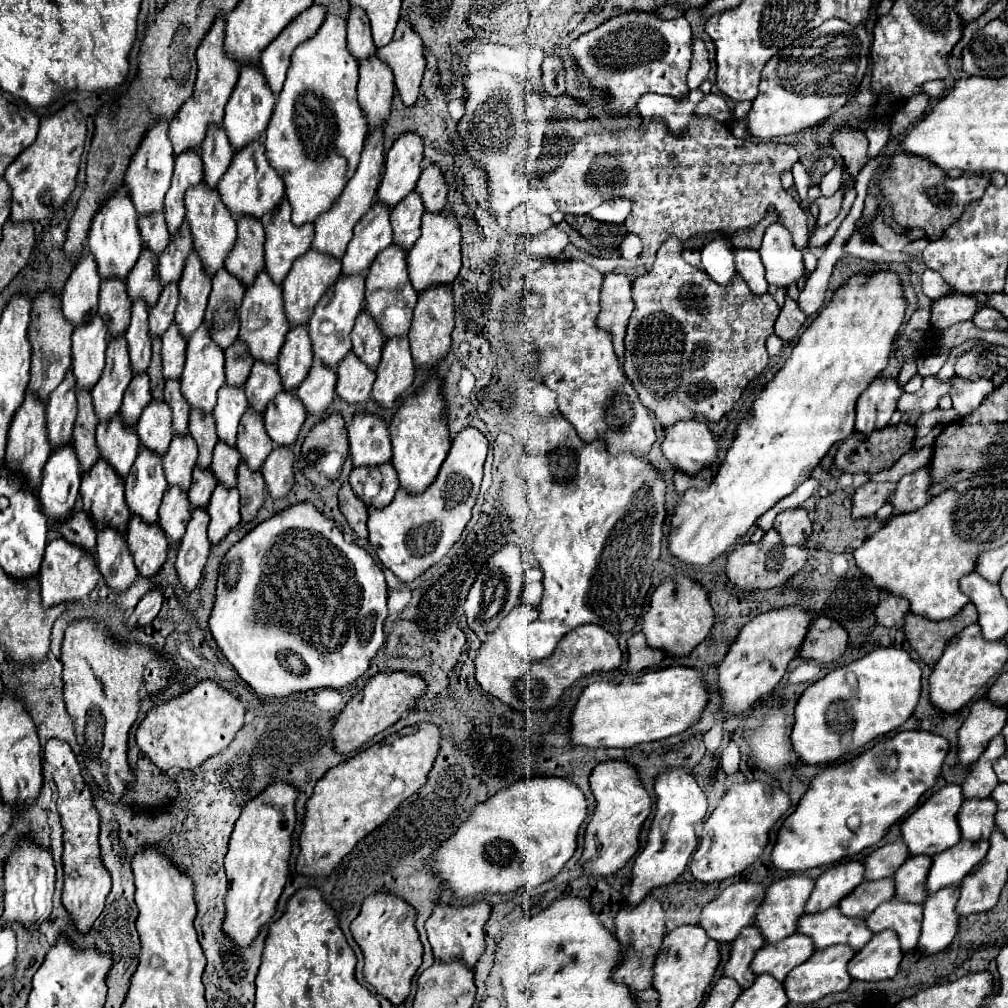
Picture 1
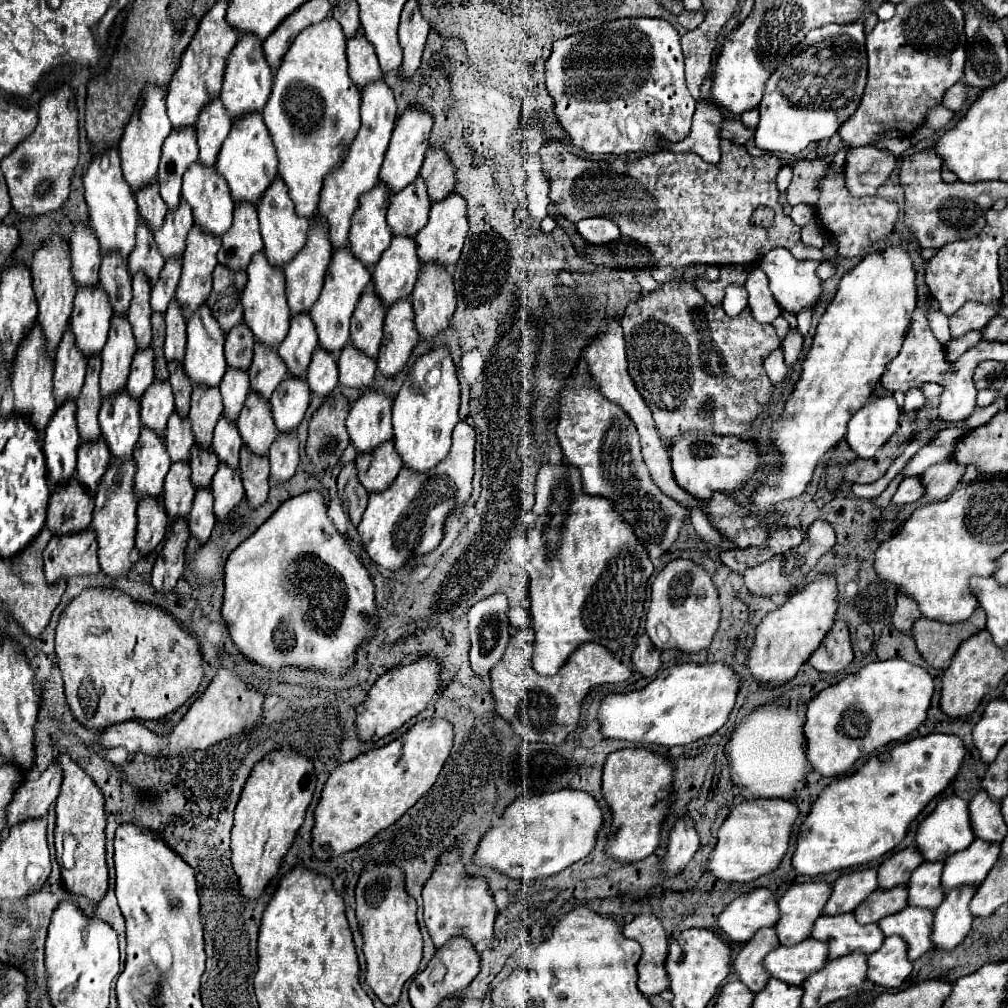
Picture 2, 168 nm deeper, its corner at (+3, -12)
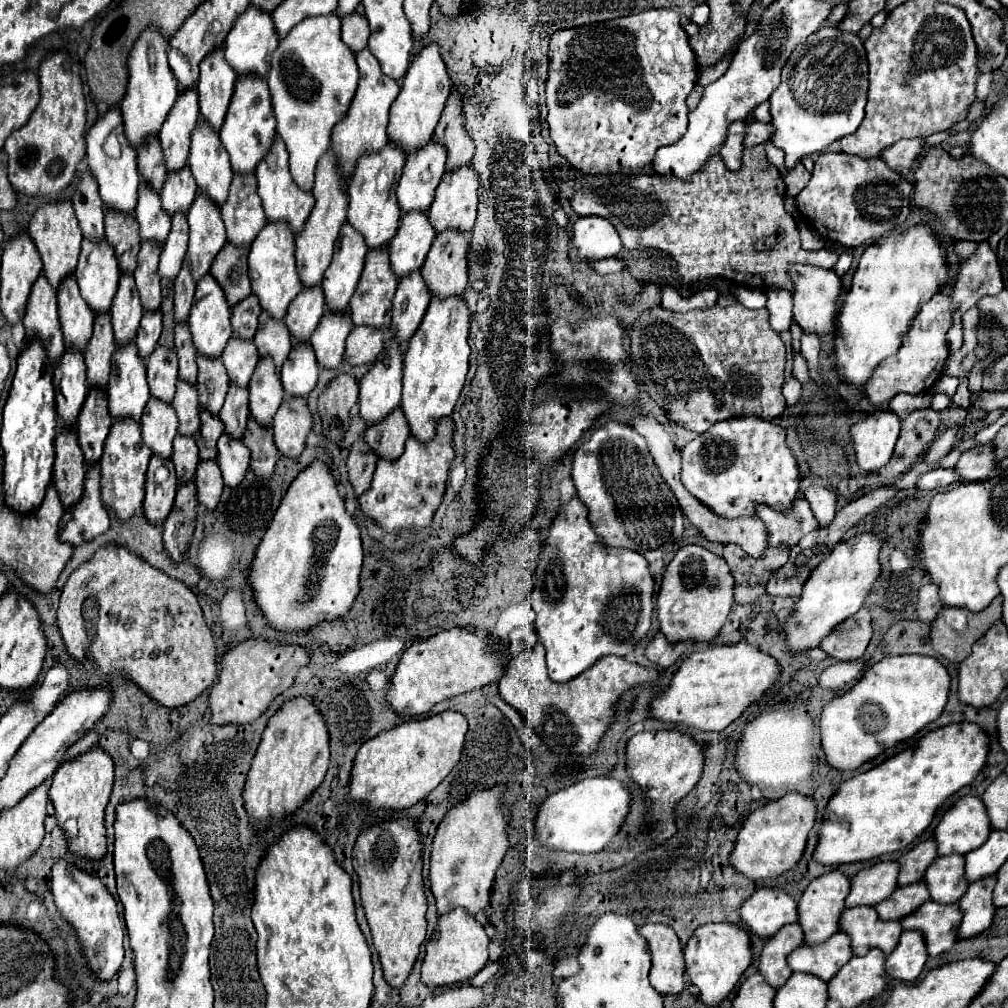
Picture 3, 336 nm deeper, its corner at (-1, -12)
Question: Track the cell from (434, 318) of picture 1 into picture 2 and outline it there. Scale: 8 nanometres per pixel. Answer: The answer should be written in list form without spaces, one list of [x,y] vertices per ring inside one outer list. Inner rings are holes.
[[[425,269],[425,273],[419,273],[411,303],[419,341],[433,341],[449,327],[449,317],[455,311],[451,273],[447,269],[445,273],[437,273],[437,269]]]

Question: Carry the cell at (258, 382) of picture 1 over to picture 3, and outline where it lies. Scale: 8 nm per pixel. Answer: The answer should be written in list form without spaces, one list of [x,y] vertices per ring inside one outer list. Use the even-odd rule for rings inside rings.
[[[265,311],[259,317],[259,327],[257,327],[253,341],[255,341],[261,357],[265,357],[265,355],[273,357],[277,369],[281,369],[285,357],[289,355],[289,351],[293,347],[291,333],[289,333],[285,321],[271,319]]]

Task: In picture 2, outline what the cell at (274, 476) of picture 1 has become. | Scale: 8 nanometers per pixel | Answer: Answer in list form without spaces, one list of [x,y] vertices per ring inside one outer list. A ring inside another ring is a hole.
[[[281,437],[275,441],[273,449],[269,451],[269,481],[273,485],[285,483],[295,475],[295,469],[299,465],[299,441],[297,437]]]

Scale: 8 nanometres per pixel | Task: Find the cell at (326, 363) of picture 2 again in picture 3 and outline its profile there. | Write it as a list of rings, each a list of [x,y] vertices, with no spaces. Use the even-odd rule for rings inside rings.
[[[325,311],[325,315],[321,317],[317,329],[309,339],[321,367],[337,369],[341,365],[345,355],[345,339],[351,329],[353,321],[349,313]]]

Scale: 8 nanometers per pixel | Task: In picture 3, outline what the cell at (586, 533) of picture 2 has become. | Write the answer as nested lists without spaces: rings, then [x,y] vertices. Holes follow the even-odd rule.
[[[573,497],[571,503],[561,509],[549,529],[529,601],[537,613],[535,627],[539,633],[539,641],[547,651],[549,677],[555,683],[567,683],[587,671],[605,655],[631,653],[639,639],[647,635],[653,613],[653,577],[649,573],[645,557],[641,557],[639,553],[605,547],[603,541],[593,533],[593,525],[587,519],[587,507],[581,503],[579,497]]]

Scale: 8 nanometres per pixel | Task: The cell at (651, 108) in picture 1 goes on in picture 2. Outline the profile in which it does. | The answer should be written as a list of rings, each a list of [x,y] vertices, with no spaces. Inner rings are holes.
[[[699,99],[689,135],[679,143],[669,143],[667,139],[661,139],[657,141],[657,145],[659,149],[669,149],[673,153],[695,153],[707,163],[717,163],[721,157],[721,151],[719,151],[721,121],[723,117],[717,105],[705,99]]]

